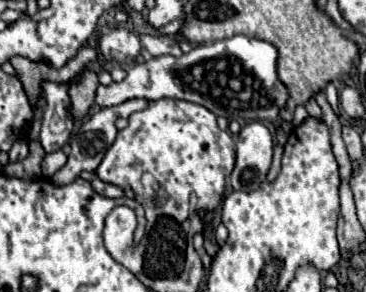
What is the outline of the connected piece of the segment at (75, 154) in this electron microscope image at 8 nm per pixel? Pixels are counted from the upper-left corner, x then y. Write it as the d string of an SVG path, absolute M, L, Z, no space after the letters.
M131 99L131 101L125 101L125 103L115 105L115 107L99 109L99 111L95 111L89 119L85 119L85 121L79 125L79 131L75 129L73 137L69 139L69 153L67 153L67 159L69 159L69 161L67 161L67 165L65 165L61 171L57 171L57 173L51 177L53 185L57 185L57 187L69 185L71 181L75 181L75 179L79 177L81 171L95 171L95 169L99 167L99 163L101 163L105 151L107 151L107 149L111 147L111 143L113 143L113 125L115 125L115 121L117 121L119 117L129 117L129 115L135 113L135 111L143 111L147 105L149 105L147 99Z

